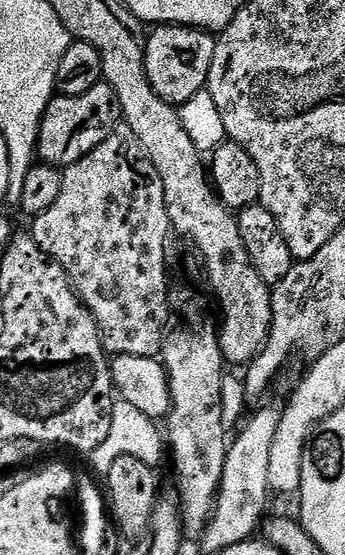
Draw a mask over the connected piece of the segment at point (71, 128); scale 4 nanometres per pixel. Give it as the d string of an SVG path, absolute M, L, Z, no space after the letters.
M99 81L89 92L70 96L55 96L45 108L39 129L38 157L48 166L66 168L89 156L100 146L117 125L117 103L113 88Z

